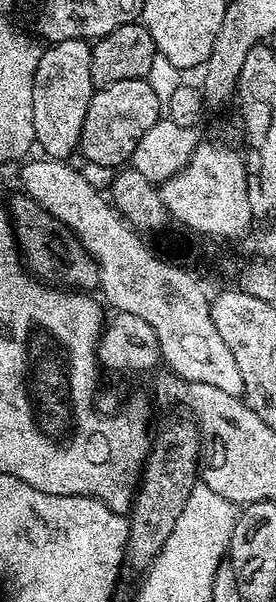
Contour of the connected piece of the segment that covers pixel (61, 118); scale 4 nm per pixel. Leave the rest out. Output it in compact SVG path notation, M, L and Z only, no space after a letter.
M65 39L49 44L43 50L36 65L32 81L32 125L34 126L35 144L47 158L67 160L73 150L77 150L80 133L84 125L84 113L88 113L90 98L96 90L90 73L91 44L85 39Z

